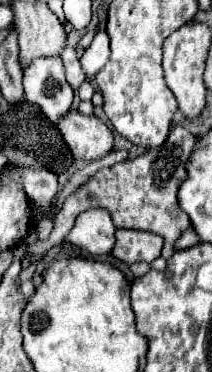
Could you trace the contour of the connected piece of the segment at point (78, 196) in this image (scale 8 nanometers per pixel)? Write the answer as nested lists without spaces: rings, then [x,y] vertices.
[[[174,126],[166,138],[166,142],[160,148],[146,150],[142,156],[134,160],[124,160],[120,164],[114,164],[110,168],[100,170],[90,182],[74,192],[54,218],[54,230],[50,232],[46,242],[38,242],[34,246],[28,246],[24,258],[29,258],[30,266],[23,269],[18,279],[18,284],[32,278],[40,254],[48,248],[54,248],[64,242],[66,234],[72,230],[74,220],[78,214],[90,210],[90,208],[106,208],[112,216],[112,222],[116,228],[132,228],[132,230],[146,230],[154,232],[164,238],[164,258],[168,260],[174,254],[174,242],[176,238],[190,226],[188,216],[180,210],[176,192],[180,184],[186,178],[186,160],[190,158],[190,152],[194,148],[196,138],[182,126]]]

